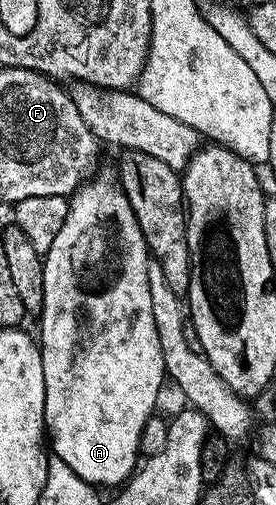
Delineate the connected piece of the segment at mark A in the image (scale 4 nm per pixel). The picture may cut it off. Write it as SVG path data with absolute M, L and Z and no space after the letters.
M110 174L104 175L103 178L96 178L83 182L74 191L69 199L67 218L60 232L56 232L56 240L52 240L52 248L48 248L42 264L44 300L40 315L40 321L42 321L40 349L44 364L44 416L46 417L48 446L53 457L64 460L64 464L68 464L68 468L72 468L72 472L76 472L76 476L80 476L80 480L84 480L89 486L118 488L130 481L131 475L139 465L142 433L145 432L146 421L155 413L154 405L158 402L162 381L165 383L168 375L164 368L164 356L160 352L160 336L156 336L156 320L152 320L152 296L148 284L148 264L152 259L147 251L146 241L140 232L128 196L122 191L115 175L114 178Z

